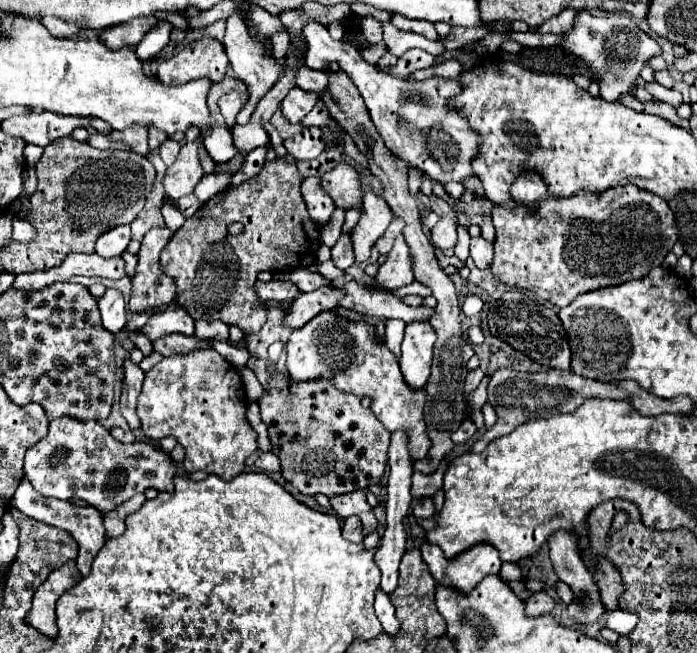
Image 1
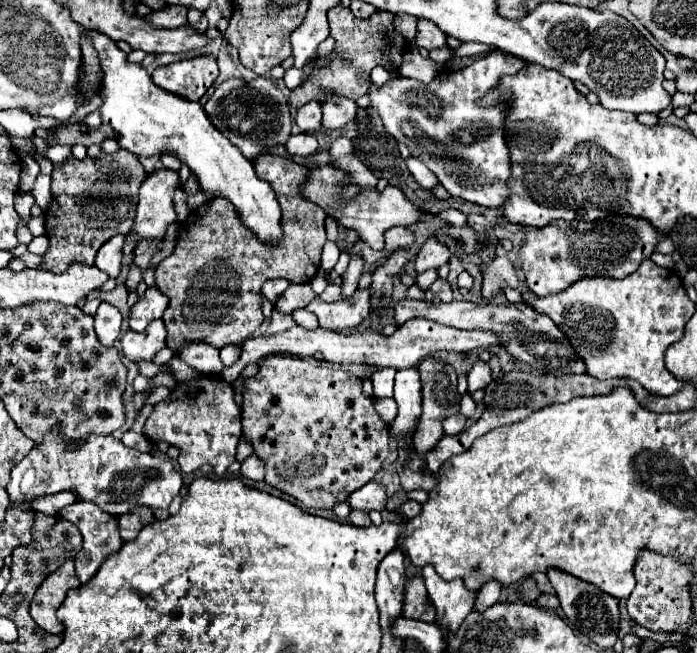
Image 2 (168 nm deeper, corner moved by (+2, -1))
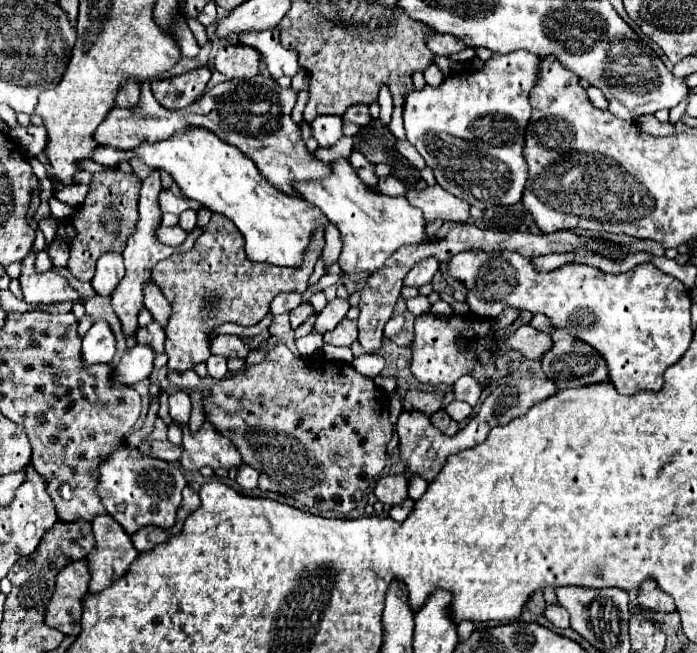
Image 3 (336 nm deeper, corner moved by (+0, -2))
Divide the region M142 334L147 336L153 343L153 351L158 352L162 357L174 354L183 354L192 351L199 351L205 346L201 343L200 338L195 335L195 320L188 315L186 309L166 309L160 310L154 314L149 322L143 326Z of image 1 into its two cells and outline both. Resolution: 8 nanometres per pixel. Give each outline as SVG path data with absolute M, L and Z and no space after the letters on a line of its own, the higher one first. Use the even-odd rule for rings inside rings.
M166 309L154 314L149 322L143 326L142 334L152 343L161 336L171 333L181 333L186 336L195 335L195 320L188 315L186 309Z
M181 333L161 336L153 343L153 351L158 352L162 357L174 354L187 355L189 352L199 351L204 347L197 336L186 336Z

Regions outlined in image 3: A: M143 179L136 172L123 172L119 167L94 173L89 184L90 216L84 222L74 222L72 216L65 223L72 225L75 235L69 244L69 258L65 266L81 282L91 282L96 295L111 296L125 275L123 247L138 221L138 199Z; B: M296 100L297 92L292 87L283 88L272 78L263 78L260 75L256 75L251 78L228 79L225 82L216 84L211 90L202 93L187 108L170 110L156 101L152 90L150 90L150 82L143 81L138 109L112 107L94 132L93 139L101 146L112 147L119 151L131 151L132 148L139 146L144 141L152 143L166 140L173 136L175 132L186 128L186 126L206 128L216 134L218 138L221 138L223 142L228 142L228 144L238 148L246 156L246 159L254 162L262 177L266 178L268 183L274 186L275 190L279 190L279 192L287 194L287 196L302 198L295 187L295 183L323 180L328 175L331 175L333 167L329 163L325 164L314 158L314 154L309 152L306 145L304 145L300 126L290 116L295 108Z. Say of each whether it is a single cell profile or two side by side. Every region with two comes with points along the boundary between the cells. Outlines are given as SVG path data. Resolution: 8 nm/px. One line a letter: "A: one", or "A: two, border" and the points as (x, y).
A: two, border (121, 253), (105, 251), (95, 263), (95, 270), (91, 281)
B: one

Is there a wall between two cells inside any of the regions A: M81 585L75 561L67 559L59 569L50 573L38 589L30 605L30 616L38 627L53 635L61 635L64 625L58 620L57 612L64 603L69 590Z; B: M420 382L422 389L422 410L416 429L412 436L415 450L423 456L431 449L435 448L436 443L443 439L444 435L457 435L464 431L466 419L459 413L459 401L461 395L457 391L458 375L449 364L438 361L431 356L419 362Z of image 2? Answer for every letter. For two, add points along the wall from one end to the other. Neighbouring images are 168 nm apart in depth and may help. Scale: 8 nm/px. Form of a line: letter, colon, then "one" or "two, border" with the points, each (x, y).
A: one
B: two, border (458, 412), (452, 412), (442, 421), (444, 434)

